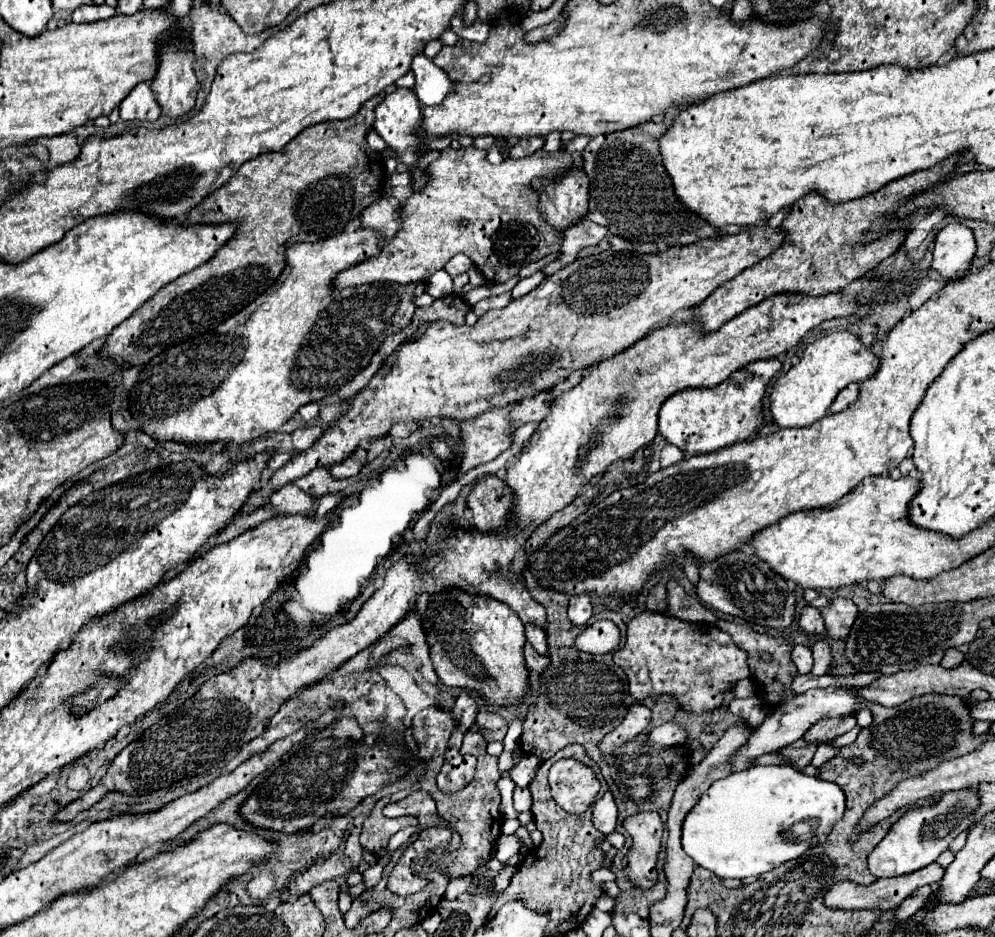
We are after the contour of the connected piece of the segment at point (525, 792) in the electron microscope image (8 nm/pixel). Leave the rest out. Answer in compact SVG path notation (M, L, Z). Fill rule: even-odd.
M516 788L514 790L514 810L516 812L528 812L532 806L532 796L528 788Z

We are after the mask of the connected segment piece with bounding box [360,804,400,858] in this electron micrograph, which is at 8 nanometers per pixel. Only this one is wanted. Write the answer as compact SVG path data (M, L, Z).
M384 804L374 806L374 810L368 816L368 820L364 822L364 828L360 834L362 848L372 852L376 858L382 858L386 854L386 846L388 846L390 836L400 830L400 826L396 826L396 828L392 826L390 818L382 816L382 808L384 808Z

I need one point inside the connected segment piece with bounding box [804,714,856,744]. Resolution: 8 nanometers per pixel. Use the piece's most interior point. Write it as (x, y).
(828, 728)

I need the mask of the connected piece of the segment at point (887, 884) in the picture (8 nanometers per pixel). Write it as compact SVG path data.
M938 862L936 864L928 864L928 868L920 868L920 872L912 872L908 876L898 876L898 878L880 878L876 882L872 882L870 886L860 886L852 880L840 880L836 882L824 896L824 904L828 908L856 908L856 910L894 910L898 908L916 888L924 886L924 884L936 884L942 876L944 876L946 868L942 868Z

